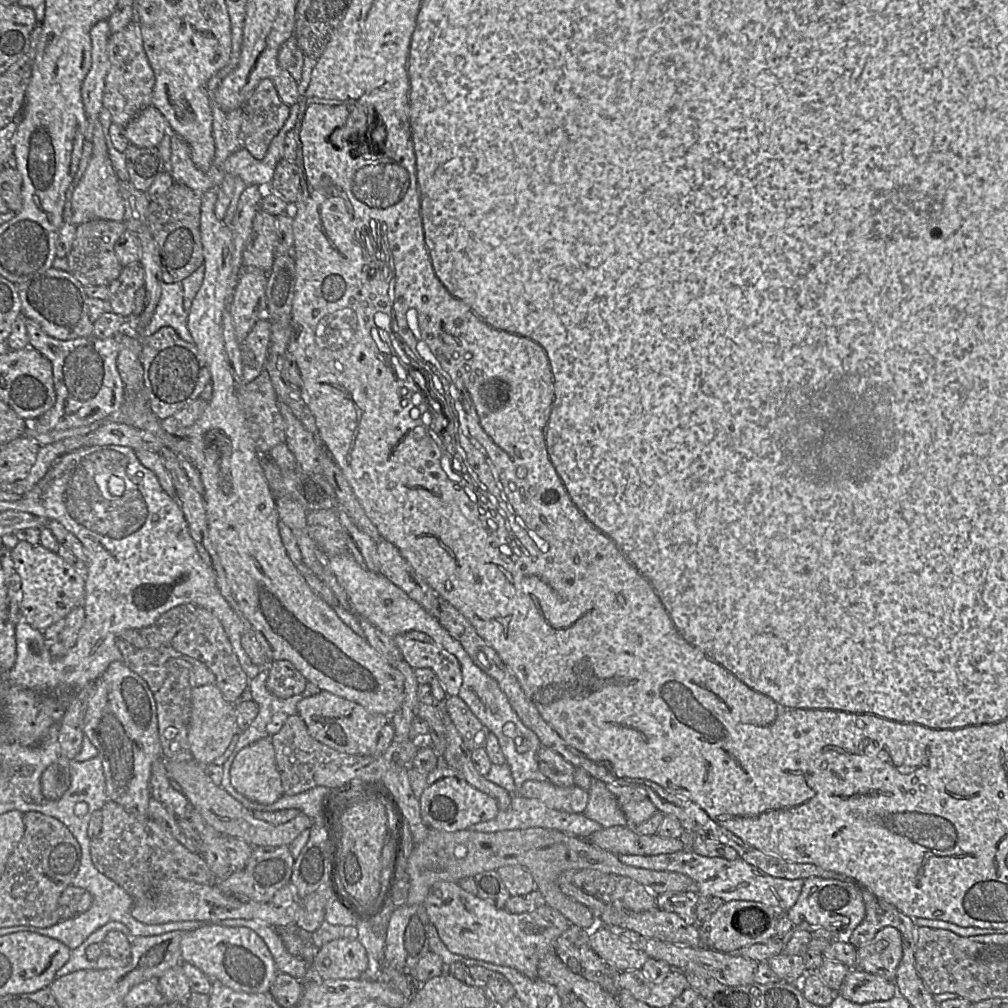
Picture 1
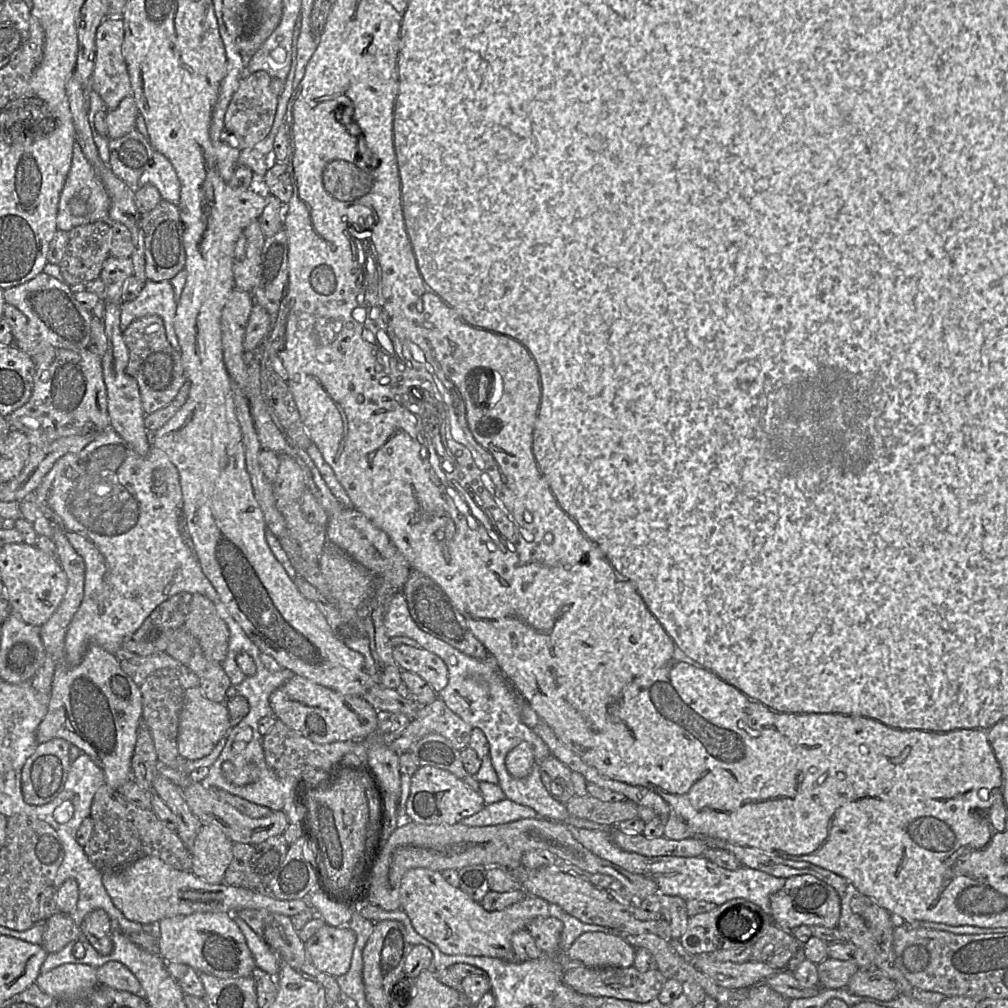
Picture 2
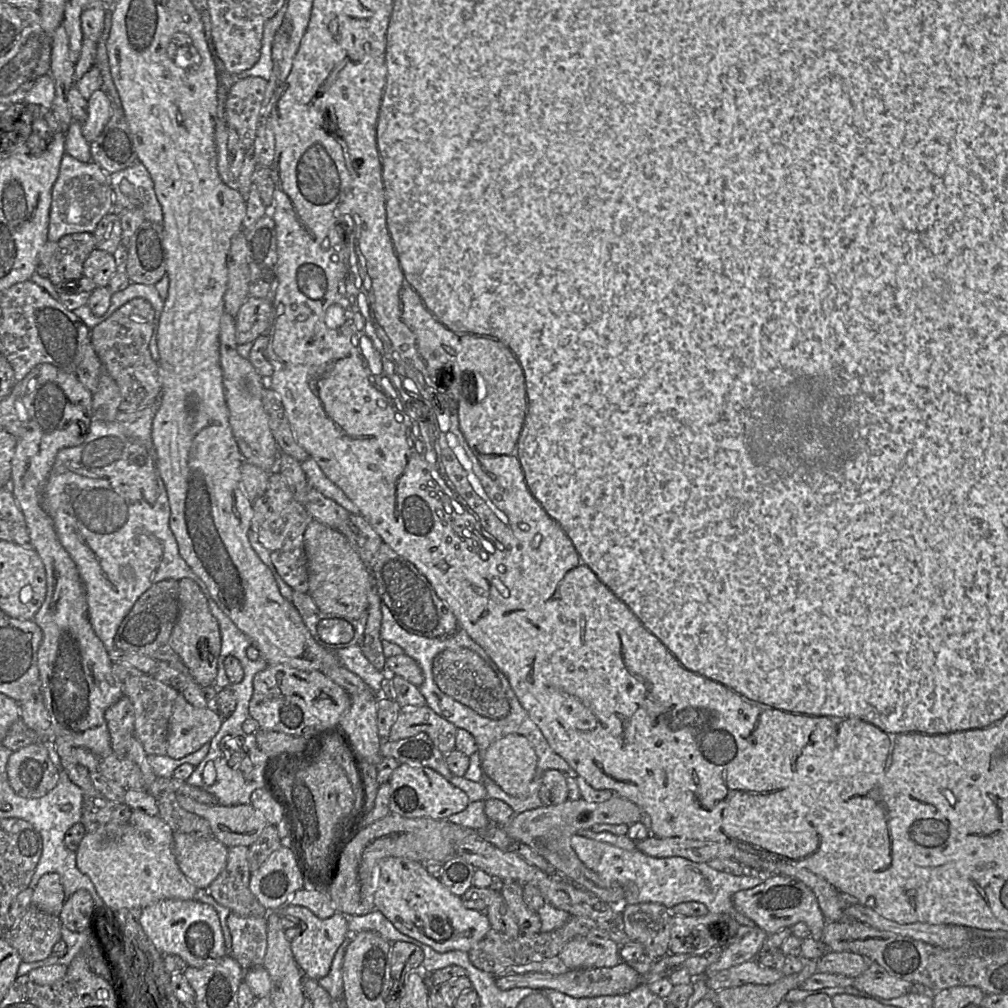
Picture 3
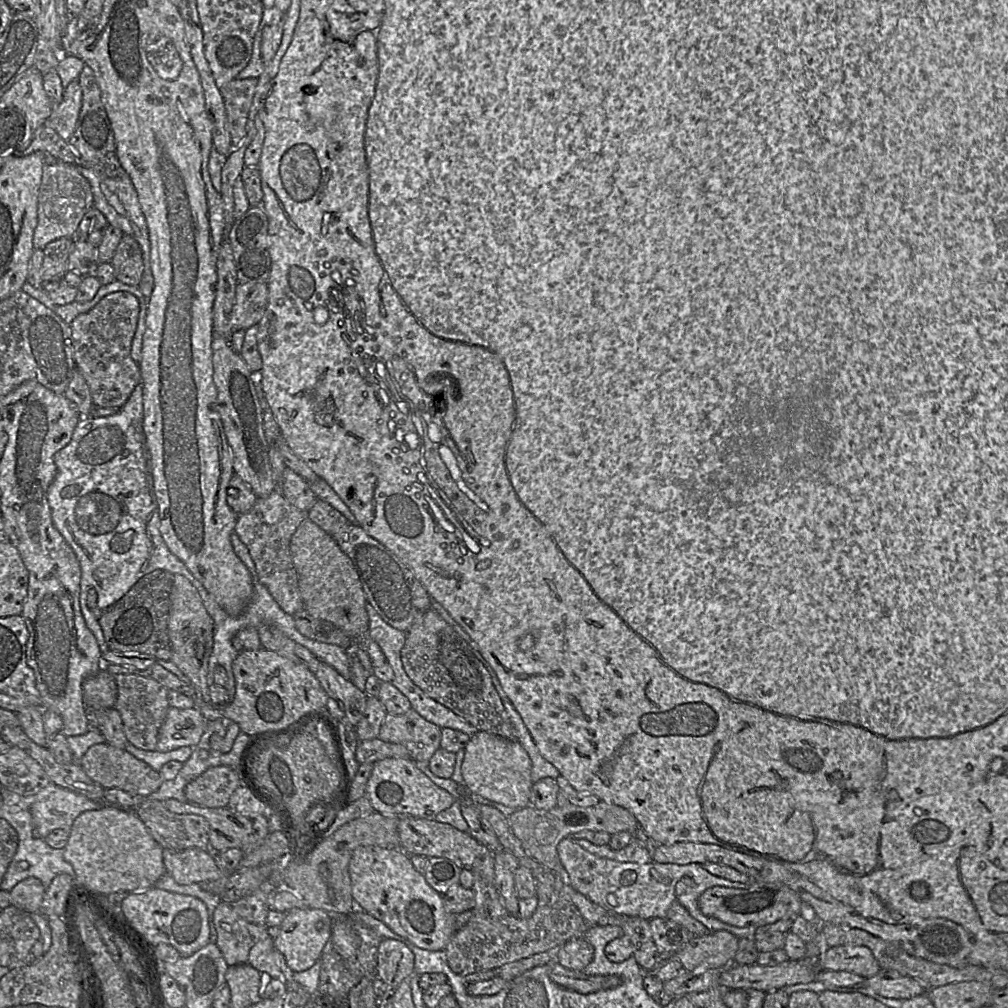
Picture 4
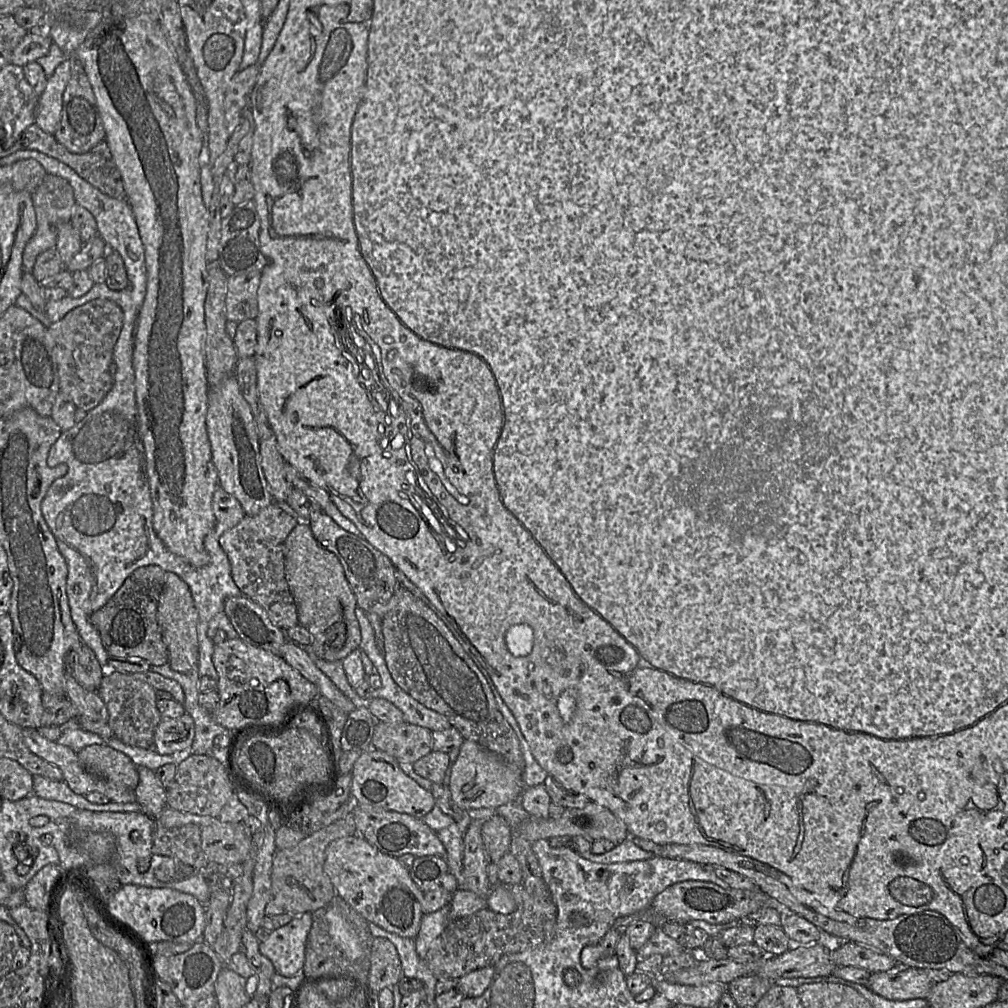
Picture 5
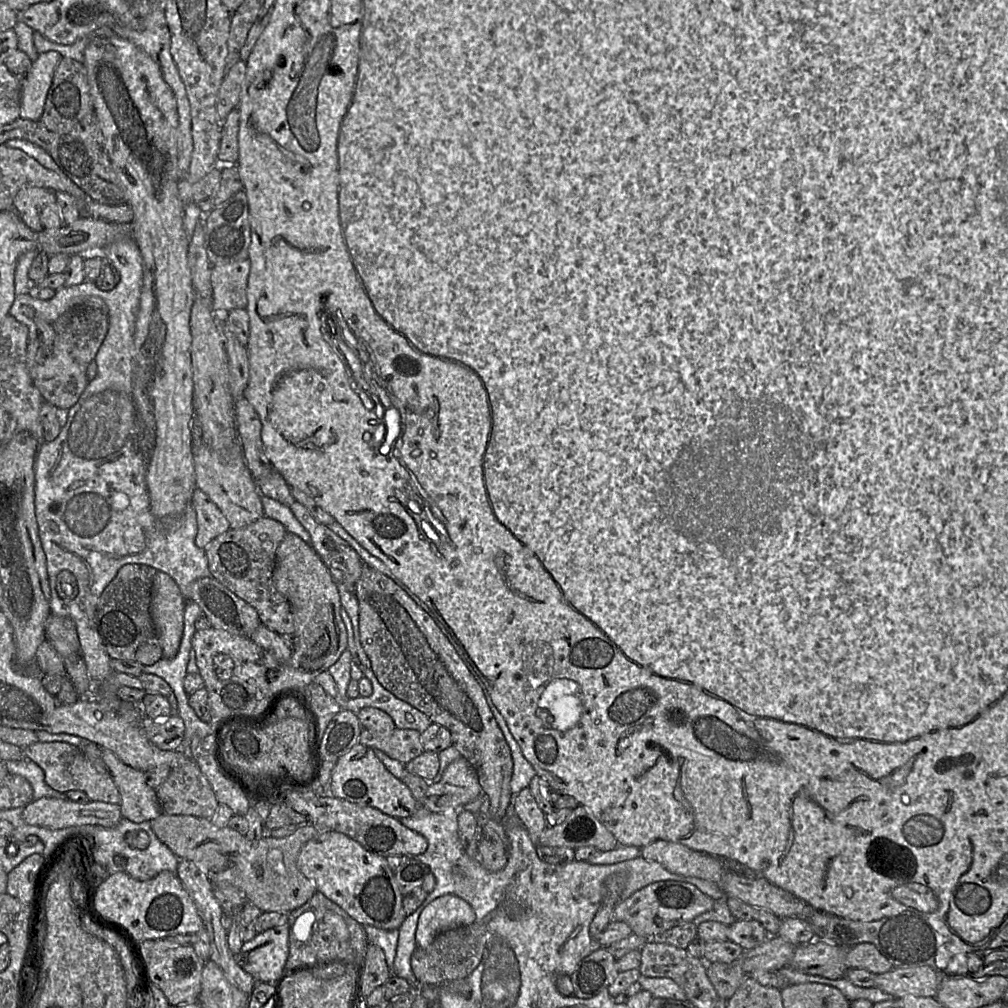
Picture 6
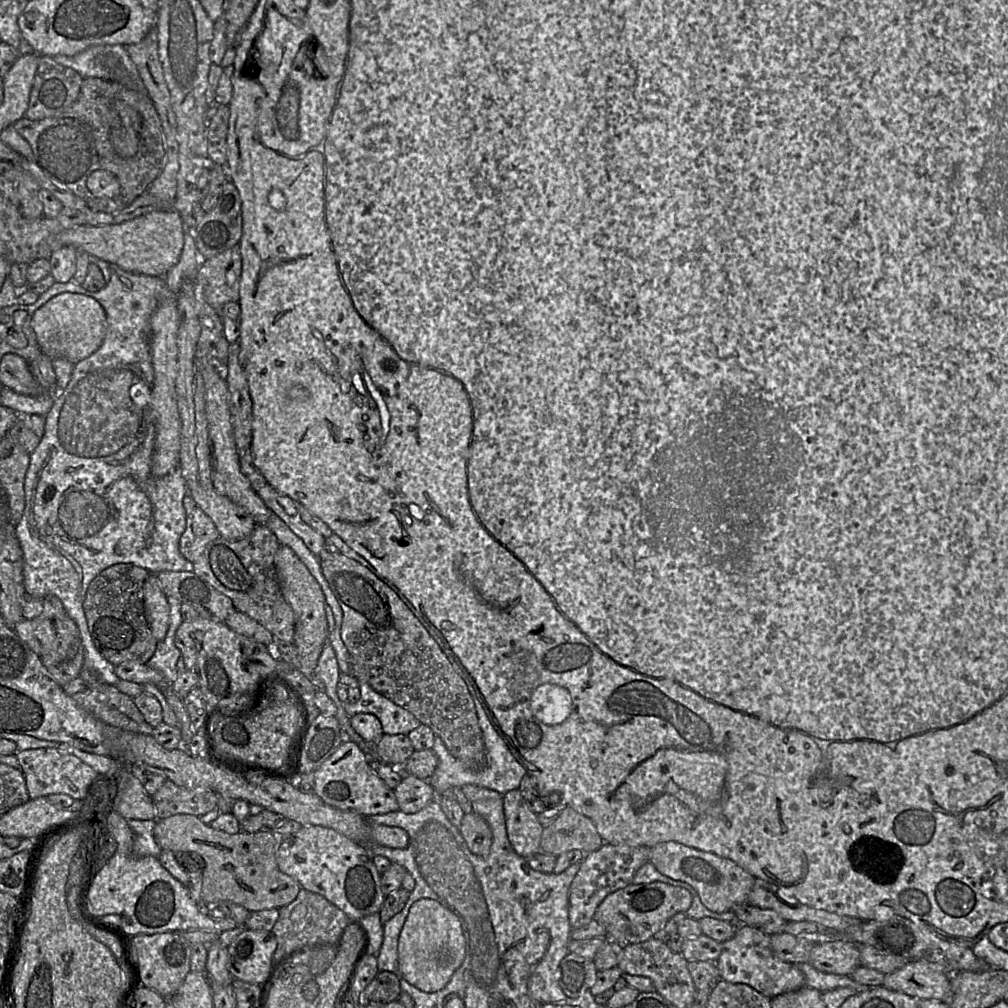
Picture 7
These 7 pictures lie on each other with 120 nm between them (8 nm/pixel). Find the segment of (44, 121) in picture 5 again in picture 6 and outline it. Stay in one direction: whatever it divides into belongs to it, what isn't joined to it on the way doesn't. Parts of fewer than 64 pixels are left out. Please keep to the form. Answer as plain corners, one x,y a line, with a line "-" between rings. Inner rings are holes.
43,53
32,61
30,71
21,81
19,119
40,121
54,71
62,59
58,53

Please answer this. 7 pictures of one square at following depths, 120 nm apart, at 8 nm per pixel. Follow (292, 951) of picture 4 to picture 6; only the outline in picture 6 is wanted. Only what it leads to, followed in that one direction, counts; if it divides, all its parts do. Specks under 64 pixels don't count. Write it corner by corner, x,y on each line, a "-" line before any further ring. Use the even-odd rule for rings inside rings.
282,923
264,932
258,933
251,940
241,946
237,961
242,969
250,974
256,981
274,983
279,977
285,977
290,973
285,970
285,964
289,954
289,924

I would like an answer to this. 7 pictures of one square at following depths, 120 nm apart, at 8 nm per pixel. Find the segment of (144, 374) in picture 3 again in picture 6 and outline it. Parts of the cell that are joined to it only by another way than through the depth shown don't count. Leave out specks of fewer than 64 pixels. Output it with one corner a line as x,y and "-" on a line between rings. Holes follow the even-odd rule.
75,308
60,316
52,323
54,342
50,351
43,350
39,340
29,340
26,353
26,363
35,387
39,390
45,403
50,403
58,409
68,410
78,401
88,383
87,367
94,361
109,330
107,313
92,308

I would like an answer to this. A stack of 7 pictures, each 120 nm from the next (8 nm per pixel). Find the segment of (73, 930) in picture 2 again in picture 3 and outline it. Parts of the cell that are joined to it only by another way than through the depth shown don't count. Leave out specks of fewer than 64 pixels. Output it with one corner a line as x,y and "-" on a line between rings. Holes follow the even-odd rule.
31,907
1,937
19,952
22,962
37,962
51,955
62,926
58,916

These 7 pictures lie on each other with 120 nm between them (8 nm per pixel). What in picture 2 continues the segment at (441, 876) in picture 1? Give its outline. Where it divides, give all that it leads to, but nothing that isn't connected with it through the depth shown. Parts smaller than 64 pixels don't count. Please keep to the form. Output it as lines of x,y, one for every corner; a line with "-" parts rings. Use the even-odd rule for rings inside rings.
526,818
495,826
471,827
456,824
420,824
413,821
398,826
383,843
374,858
366,902
386,911
401,909
400,886
405,873
414,868
426,868
438,872
459,870
468,865
500,867
517,871
522,857
533,850
546,850
561,860
591,874
606,874
616,878
632,895
634,902
659,892
657,883
644,875
631,873
610,861
602,859
579,843
563,822
546,818

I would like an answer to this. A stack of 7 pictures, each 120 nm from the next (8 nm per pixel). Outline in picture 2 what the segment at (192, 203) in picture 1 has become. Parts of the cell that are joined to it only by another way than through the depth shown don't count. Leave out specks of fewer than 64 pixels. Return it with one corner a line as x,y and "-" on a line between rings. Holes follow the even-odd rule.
161,199
153,210
141,215
139,227
144,244
146,279
153,282
170,281
184,270
186,262
185,226
178,204

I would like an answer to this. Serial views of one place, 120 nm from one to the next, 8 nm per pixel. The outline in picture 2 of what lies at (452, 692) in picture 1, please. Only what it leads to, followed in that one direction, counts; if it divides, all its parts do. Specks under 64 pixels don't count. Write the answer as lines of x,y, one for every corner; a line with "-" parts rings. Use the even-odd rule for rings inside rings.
399,645
393,650
393,658
402,671
419,675
437,693
448,683
447,665
430,651
421,647

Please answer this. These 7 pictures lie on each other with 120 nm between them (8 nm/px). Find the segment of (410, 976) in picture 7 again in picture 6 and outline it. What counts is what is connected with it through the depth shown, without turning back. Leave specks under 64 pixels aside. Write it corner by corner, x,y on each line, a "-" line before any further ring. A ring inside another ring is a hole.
446,894
431,901
421,912
415,940
417,947
426,947
444,930
470,925
475,920
471,905
457,895

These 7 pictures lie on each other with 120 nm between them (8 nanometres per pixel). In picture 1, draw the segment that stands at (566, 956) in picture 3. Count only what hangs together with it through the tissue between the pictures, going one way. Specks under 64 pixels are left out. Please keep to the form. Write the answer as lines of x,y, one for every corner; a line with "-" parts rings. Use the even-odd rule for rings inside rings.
602,923
602,929
589,936
589,942
594,952
620,972
626,970
638,970
642,968
648,955
641,949
634,946
627,940
623,940
621,935
614,934
604,928
606,924

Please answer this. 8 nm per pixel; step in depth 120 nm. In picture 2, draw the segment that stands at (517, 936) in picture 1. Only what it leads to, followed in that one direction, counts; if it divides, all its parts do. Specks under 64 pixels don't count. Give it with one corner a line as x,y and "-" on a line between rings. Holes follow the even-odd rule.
414,868
401,880
401,909
408,915
414,930
448,955
486,956
516,960
511,945
513,934
526,930
535,918
550,915
549,903
527,894
518,903
500,911
487,911
458,887
449,884
440,872

